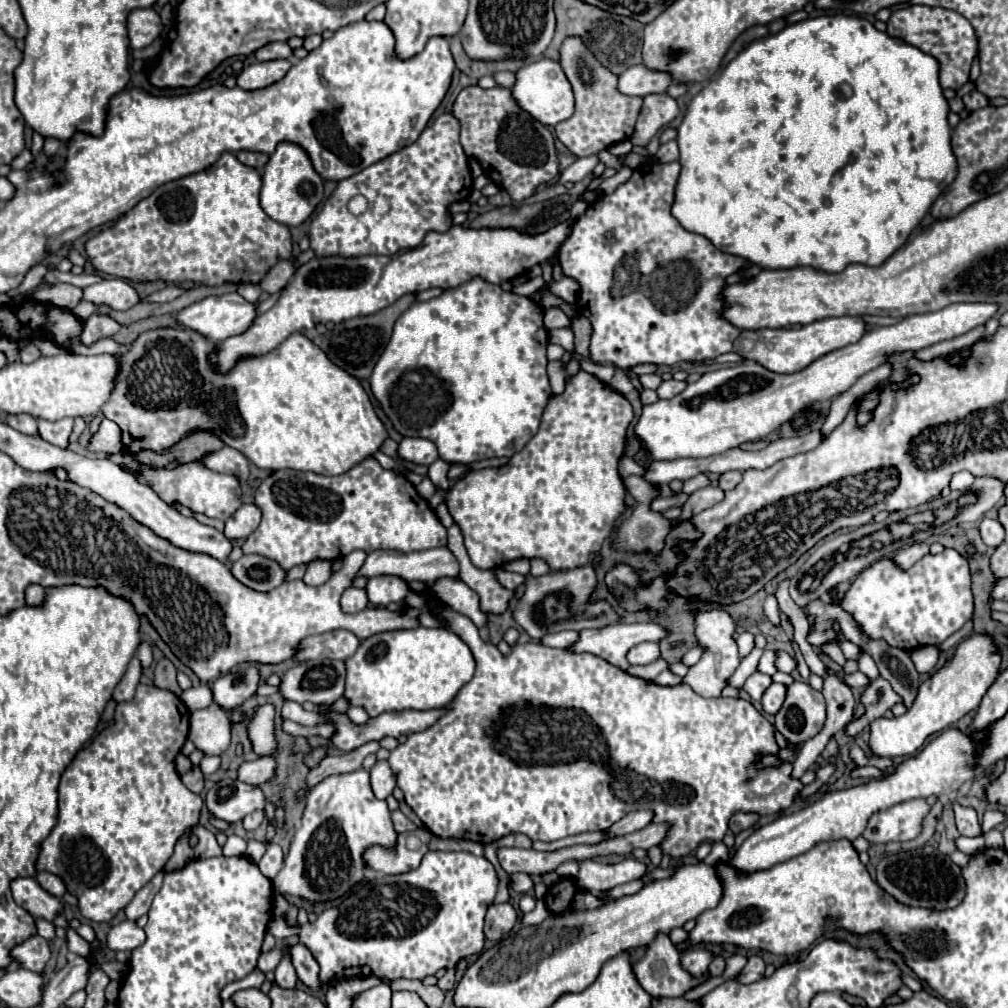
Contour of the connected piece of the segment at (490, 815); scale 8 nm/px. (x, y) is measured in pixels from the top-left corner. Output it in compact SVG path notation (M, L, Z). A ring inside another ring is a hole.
M429 595L427 605L429 605L431 613L449 631L453 631L457 637L461 637L463 643L467 643L467 647L471 649L475 663L477 663L477 671L475 671L473 679L467 685L461 687L461 691L457 693L457 697L449 705L445 705L445 713L425 731L409 735L407 741L403 745L397 745L387 759L393 773L397 775L397 787L405 793L407 805L417 813L417 817L423 821L423 825L437 837L469 839L469 841L477 841L477 843L487 845L487 843L497 841L505 835L523 833L531 841L539 839L539 841L551 843L551 841L557 841L557 839L563 839L563 837L569 837L569 835L577 835L577 833L609 829L613 823L617 823L621 817L625 817L627 813L631 813L635 809L653 809L655 811L653 821L675 823L669 831L669 837L665 839L665 845L661 845L663 853L671 855L673 859L679 859L679 857L693 853L703 841L714 841L711 852L704 862L709 865L716 865L729 859L729 849L722 840L725 831L729 829L729 819L735 813L757 813L761 817L763 815L775 815L779 811L789 809L795 803L795 797L805 787L799 779L795 779L791 775L793 763L779 763L775 767L763 767L763 769L757 767L761 757L777 755L781 749L775 741L773 723L769 723L747 699L739 699L739 697L735 697L735 699L729 699L729 697L705 699L705 697L697 695L689 685L661 687L661 685L655 685L651 681L633 677L633 675L625 673L623 669L611 665L609 661L593 655L593 653L575 653L571 649L553 649L553 647L545 647L543 643L533 643L533 641L525 643L525 645L517 643L517 645L511 647L509 655L503 655L495 645L485 643L479 637L477 627L465 615L457 613L455 609L451 609L449 605L441 603L437 597L431 597L431 595Z

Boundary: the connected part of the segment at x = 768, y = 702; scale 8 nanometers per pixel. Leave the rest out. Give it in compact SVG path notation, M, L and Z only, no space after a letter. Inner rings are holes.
M773 683L773 685L765 691L765 697L761 699L765 713L775 715L775 713L781 709L781 705L783 705L785 695L787 695L787 687L781 685L781 683Z

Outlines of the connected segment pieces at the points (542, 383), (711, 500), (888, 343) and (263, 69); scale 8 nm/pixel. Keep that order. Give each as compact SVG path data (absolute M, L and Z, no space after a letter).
M473 277L455 289L445 289L439 297L433 297L423 303L413 303L405 313L401 313L401 317L393 325L393 335L371 373L369 379L371 393L379 401L383 413L393 423L397 433L401 433L403 437L423 437L433 441L437 445L439 459L443 459L445 463L475 463L491 457L511 457L517 451L521 451L529 443L529 439L537 433L543 409L551 395L545 355L547 345L549 333L543 325L543 307L535 305L535 301L531 301L529 297L521 297L513 291L503 291L499 285L487 283L481 277Z
M705 487L705 489L699 489L693 493L693 499L689 499L683 507L681 507L681 515L679 515L679 521L677 523L683 523L683 521L689 521L693 515L713 507L715 503L723 501L725 497L725 491L721 487Z
M951 303L935 313L909 315L891 327L871 329L861 337L861 341L827 353L813 361L813 365L791 375L773 373L755 361L709 371L677 397L657 399L651 405L643 405L643 413L635 425L635 435L651 459L673 461L725 453L741 443L767 437L805 405L845 393L861 375L887 363L891 355L919 351L933 343L959 337L985 325L997 311L997 303Z
M275 59L275 61L265 61L265 63L253 63L244 67L237 76L237 85L241 89L263 89L279 79L283 79L289 71L291 63L287 59Z

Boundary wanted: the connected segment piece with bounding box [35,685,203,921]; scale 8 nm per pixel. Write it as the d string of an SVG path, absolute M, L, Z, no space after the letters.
M137 685L135 697L117 705L113 725L81 749L61 775L57 825L41 843L35 867L37 871L55 873L65 881L67 891L77 897L85 919L111 921L161 871L173 855L181 833L199 821L203 801L181 783L175 771L175 757L187 739L187 731L189 709L175 693L153 685Z

